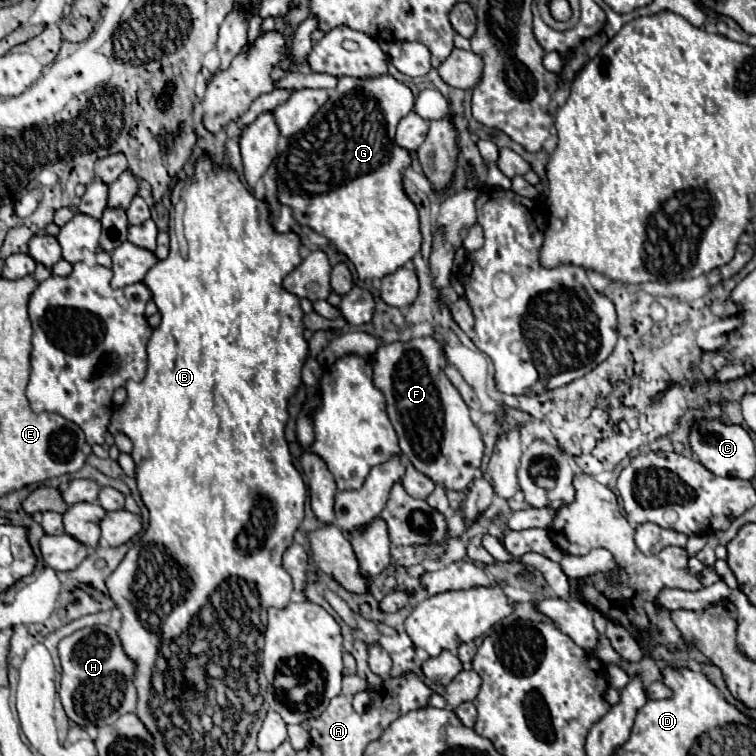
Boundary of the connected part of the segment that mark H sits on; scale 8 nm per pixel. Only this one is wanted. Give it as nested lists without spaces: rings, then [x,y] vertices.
[[[90,626],[76,630],[58,644],[58,654],[62,662],[62,684],[58,694],[72,722],[80,726],[106,726],[114,724],[122,714],[136,712],[136,664],[124,652],[114,628]]]

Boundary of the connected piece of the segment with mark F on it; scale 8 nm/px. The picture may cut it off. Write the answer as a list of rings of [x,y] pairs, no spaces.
[[[438,336],[412,338],[408,342],[392,342],[380,346],[374,354],[374,386],[380,388],[388,402],[388,416],[398,434],[398,446],[402,454],[414,464],[416,470],[424,472],[434,484],[444,484],[448,490],[466,490],[474,480],[474,470],[480,466],[484,454],[484,442],[478,426],[470,420],[470,410],[464,404],[458,390],[444,374],[444,344]]]

